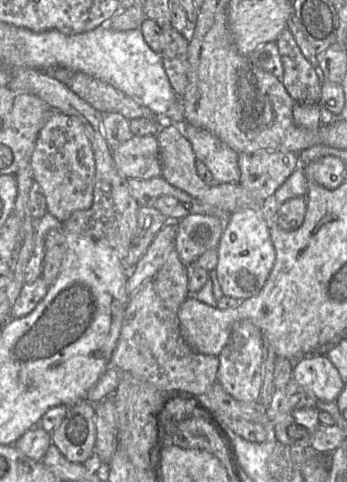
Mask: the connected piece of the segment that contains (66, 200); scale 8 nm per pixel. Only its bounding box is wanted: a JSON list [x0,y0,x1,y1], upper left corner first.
[31,111,95,222]

